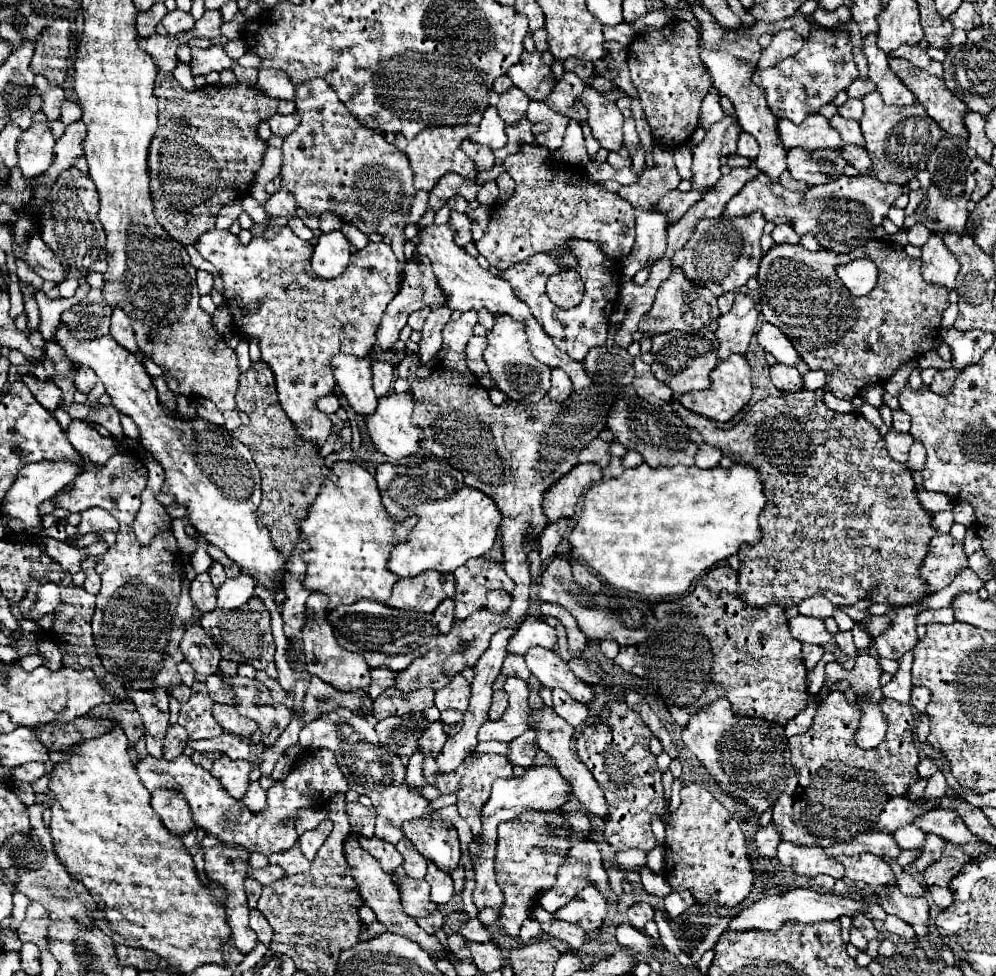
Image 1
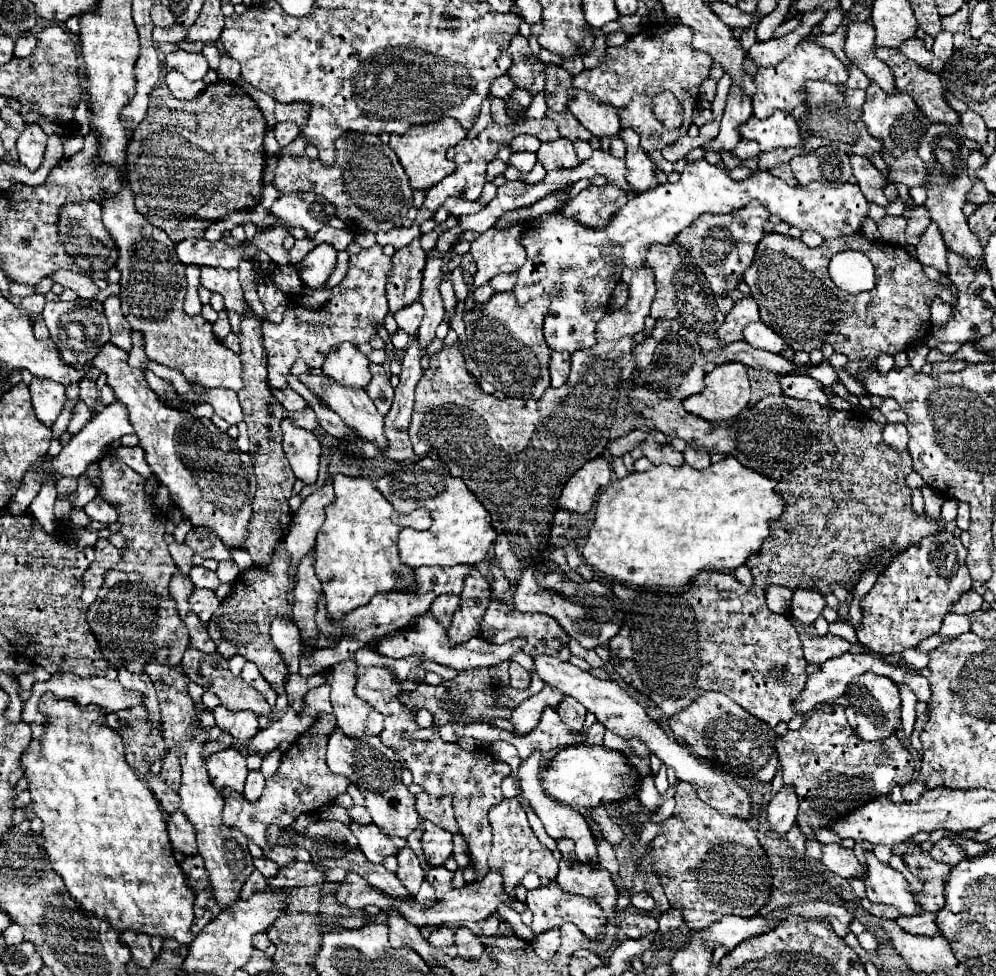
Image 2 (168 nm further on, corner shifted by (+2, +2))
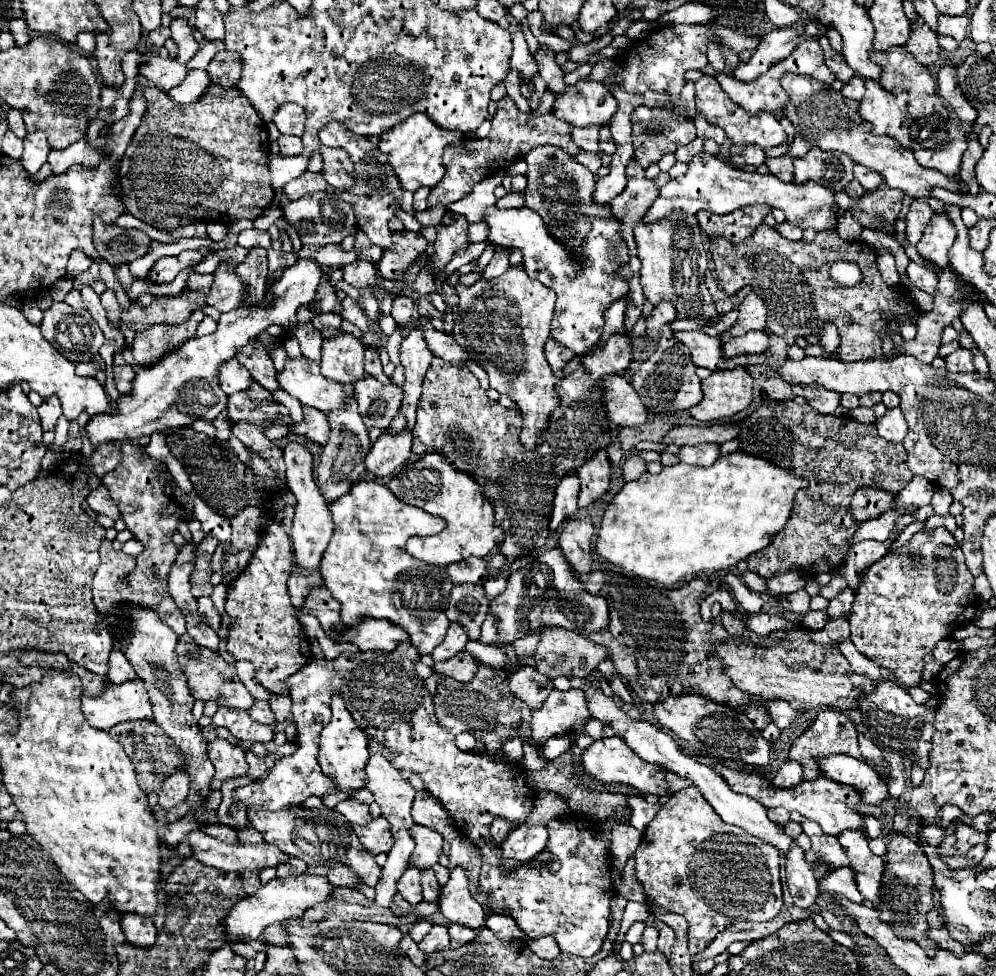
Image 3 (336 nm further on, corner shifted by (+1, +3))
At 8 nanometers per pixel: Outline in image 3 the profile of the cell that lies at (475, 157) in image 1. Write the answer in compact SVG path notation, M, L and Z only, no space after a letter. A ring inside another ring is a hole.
M504 96L498 102L498 110L496 110L492 122L494 122L494 126L486 138L458 142L458 144L476 144L476 150L466 150L460 146L446 146L442 156L442 166L446 168L446 176L432 188L432 194L428 196L430 206L434 206L434 204L446 206L446 204L452 204L452 202L468 196L472 192L474 182L478 184L480 180L484 180L496 172L504 172L512 162L522 160L536 146L554 144L554 146L570 152L572 156L576 156L580 152L580 146L576 146L572 140L570 124L566 124L564 120L558 120L554 114L544 114L544 116L524 114L516 108L516 104L510 96Z

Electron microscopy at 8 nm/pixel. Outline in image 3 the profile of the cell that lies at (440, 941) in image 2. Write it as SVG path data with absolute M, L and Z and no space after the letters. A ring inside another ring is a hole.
M432 926L428 936L418 944L418 948L426 954L430 952L442 952L450 948L450 938L448 938L448 928L446 926Z

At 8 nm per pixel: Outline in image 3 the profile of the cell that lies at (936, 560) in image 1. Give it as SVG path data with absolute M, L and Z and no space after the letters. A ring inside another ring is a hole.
M946 528L920 530L904 546L874 562L864 574L864 580L856 590L856 598L848 616L850 640L860 650L860 654L864 654L868 660L874 660L880 668L890 670L902 682L902 688L920 686L924 668L922 658L930 654L940 640L950 638L960 624L974 620L980 602L972 586L974 576L966 568L962 550L954 536Z

